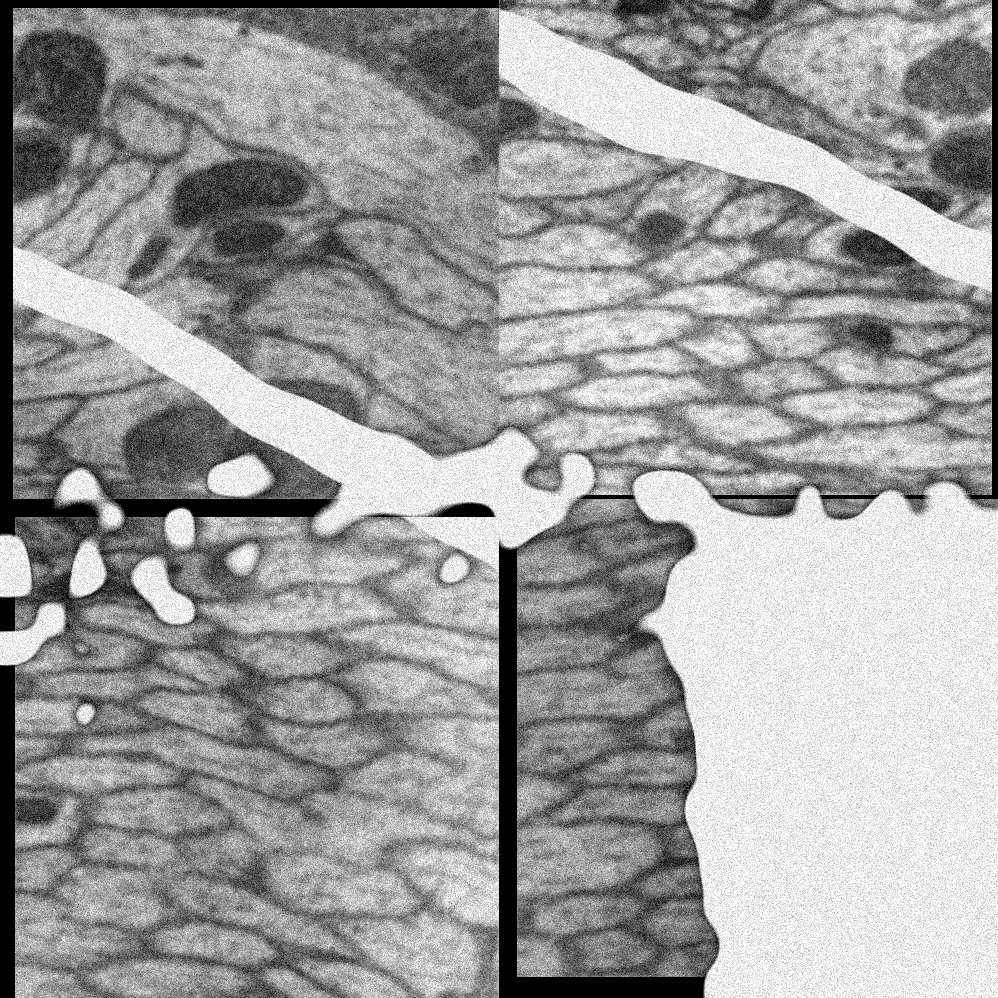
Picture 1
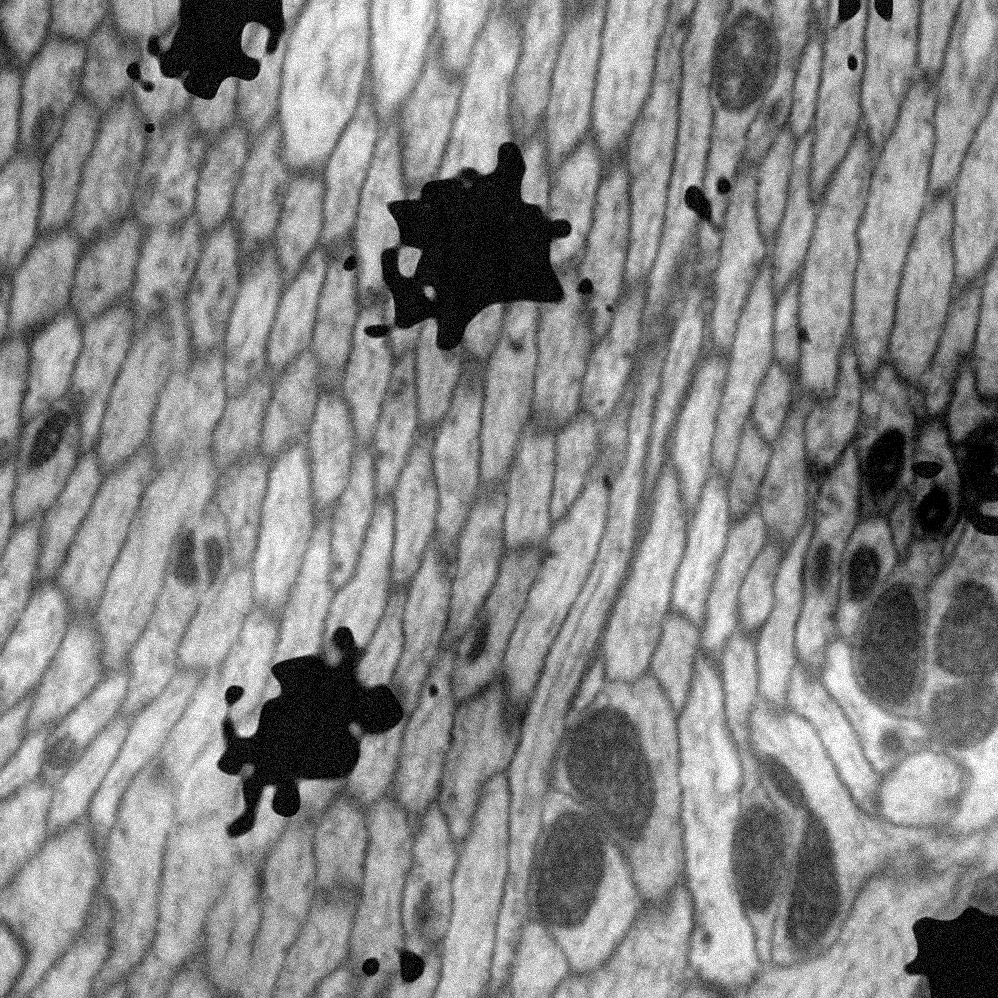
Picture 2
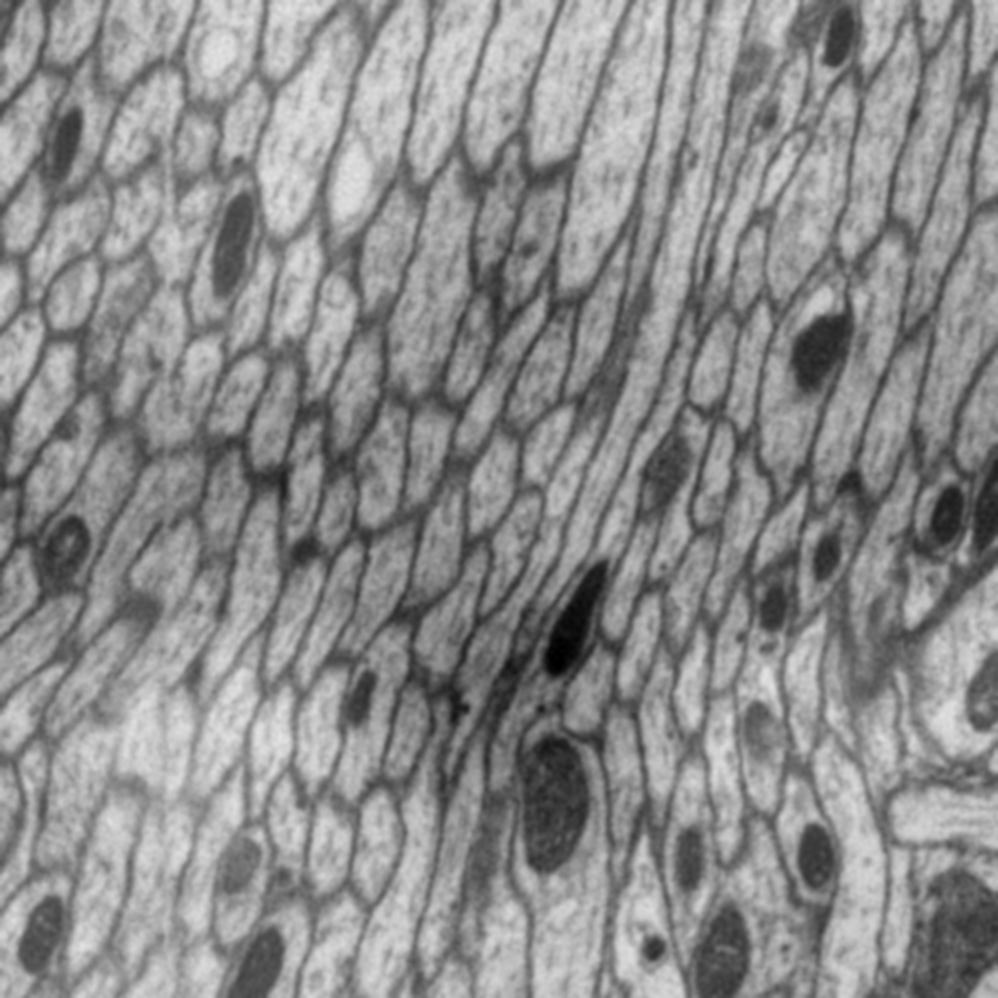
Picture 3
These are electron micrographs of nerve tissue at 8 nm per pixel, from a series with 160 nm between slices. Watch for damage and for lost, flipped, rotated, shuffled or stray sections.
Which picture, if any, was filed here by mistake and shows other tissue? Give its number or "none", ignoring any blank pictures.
none

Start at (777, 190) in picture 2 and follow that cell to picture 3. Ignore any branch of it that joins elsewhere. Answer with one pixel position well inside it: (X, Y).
(750, 285)

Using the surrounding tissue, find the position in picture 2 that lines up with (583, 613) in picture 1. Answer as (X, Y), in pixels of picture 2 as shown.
(571, 138)

